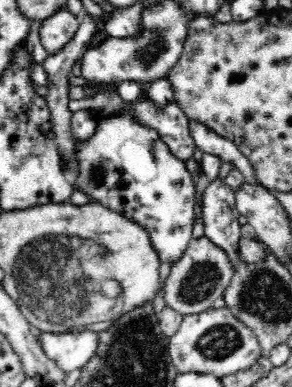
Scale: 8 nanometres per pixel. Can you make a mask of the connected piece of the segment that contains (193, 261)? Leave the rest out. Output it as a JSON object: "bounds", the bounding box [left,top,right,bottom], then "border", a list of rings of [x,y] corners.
{"bounds":[166,236,234,316],"border":[[[207,236],[194,238],[183,257],[170,269],[166,280],[166,305],[183,316],[201,313],[209,309],[213,301],[217,301],[227,289],[234,274],[233,261],[225,249],[212,243]]]}

